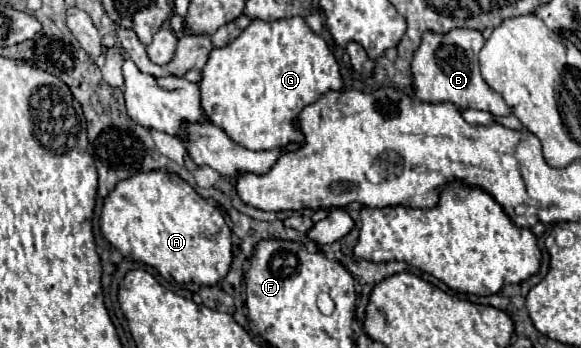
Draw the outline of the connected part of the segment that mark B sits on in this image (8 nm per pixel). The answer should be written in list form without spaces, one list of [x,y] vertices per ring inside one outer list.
[[[453,29],[445,35],[425,33],[421,47],[415,51],[411,63],[417,97],[427,103],[451,101],[463,109],[483,109],[489,111],[493,117],[511,115],[511,107],[497,93],[493,93],[481,77],[479,51],[483,49],[483,45],[485,41],[481,33],[473,29]]]

